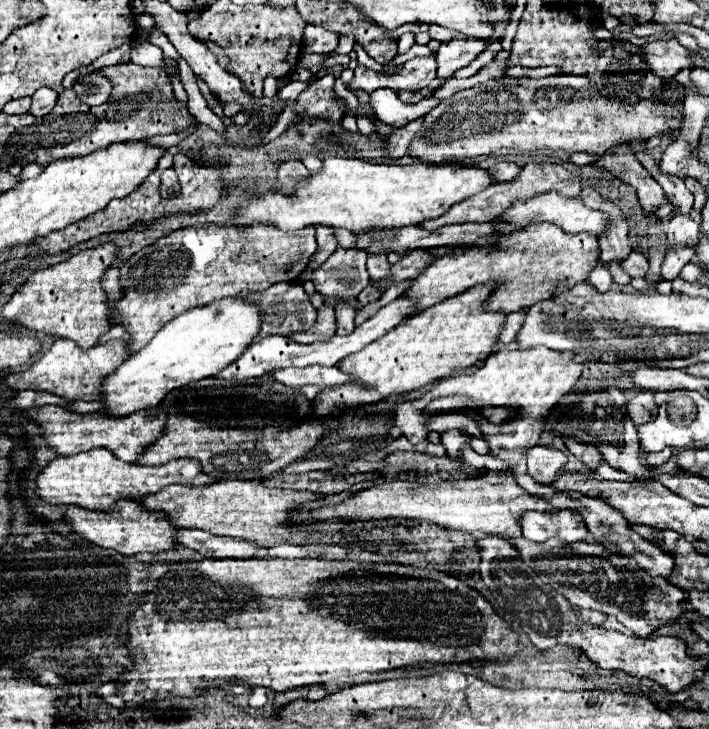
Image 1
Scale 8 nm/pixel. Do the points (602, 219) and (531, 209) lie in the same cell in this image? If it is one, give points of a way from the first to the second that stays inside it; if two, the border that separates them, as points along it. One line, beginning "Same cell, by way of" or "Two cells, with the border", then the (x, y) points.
Same cell, by way of (588, 224)

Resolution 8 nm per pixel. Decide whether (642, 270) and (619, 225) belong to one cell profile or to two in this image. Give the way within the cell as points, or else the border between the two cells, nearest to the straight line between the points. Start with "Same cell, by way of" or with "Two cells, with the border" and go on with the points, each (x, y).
Two cells, with the border (633, 279), (629, 274), (626, 274), (621, 265), (636, 249)

